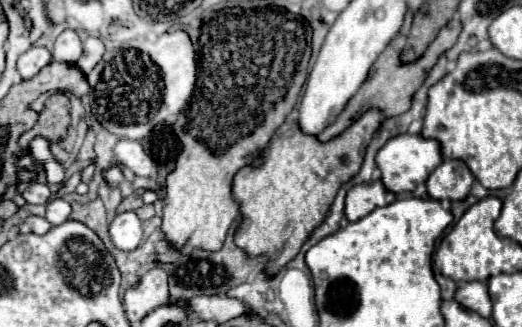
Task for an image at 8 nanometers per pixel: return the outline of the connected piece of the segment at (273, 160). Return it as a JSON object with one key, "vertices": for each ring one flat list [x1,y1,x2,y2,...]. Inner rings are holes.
{"vertices":[[372,107,330,141,320,141,316,135,304,133,298,121,284,123,262,155,236,173,232,193,240,203,242,217,236,243,248,255,268,255,268,275,294,259,312,231,330,215,330,205,338,189,360,171,366,147,382,119,382,111]]}

